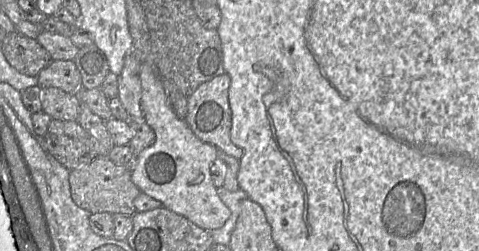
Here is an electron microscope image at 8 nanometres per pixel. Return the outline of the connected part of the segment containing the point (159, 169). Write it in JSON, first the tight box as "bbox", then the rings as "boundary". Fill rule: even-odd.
{"bbox":[131,60,231,231],"boundary":[[[146,60],[140,68],[141,107],[147,124],[155,132],[155,142],[140,152],[131,165],[131,177],[142,193],[160,201],[165,208],[184,216],[197,226],[212,231],[221,228],[231,215],[213,183],[211,166],[219,149],[203,142],[186,120],[179,118],[168,100],[164,82]]]}

